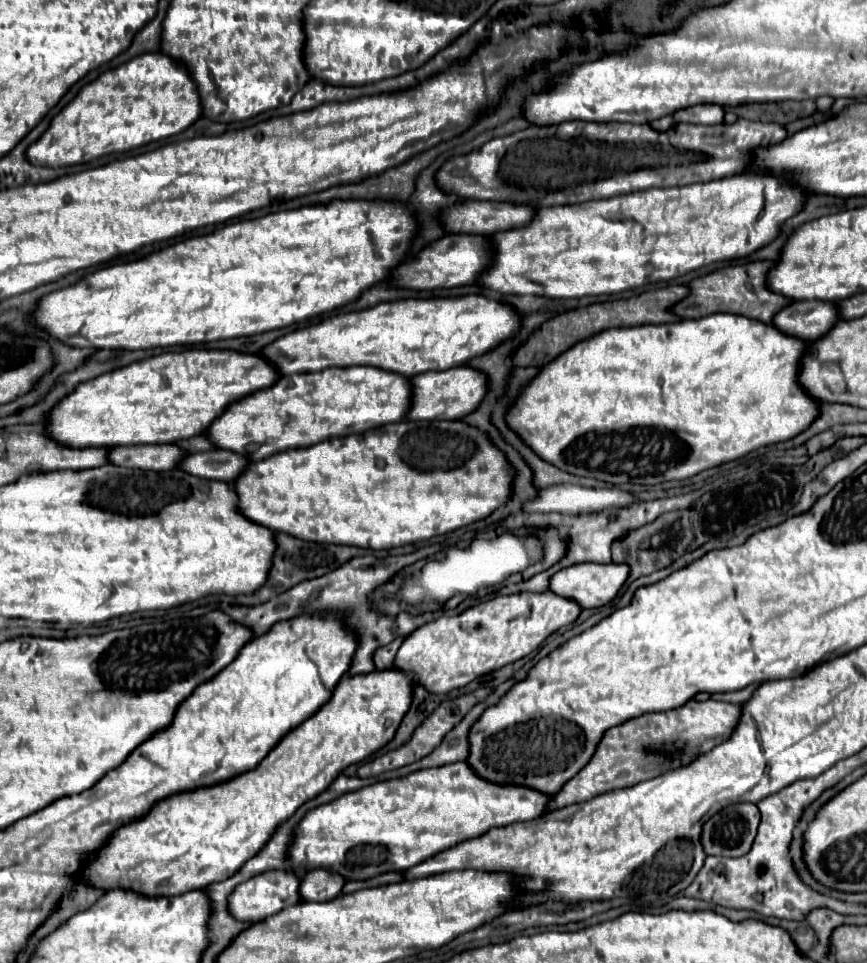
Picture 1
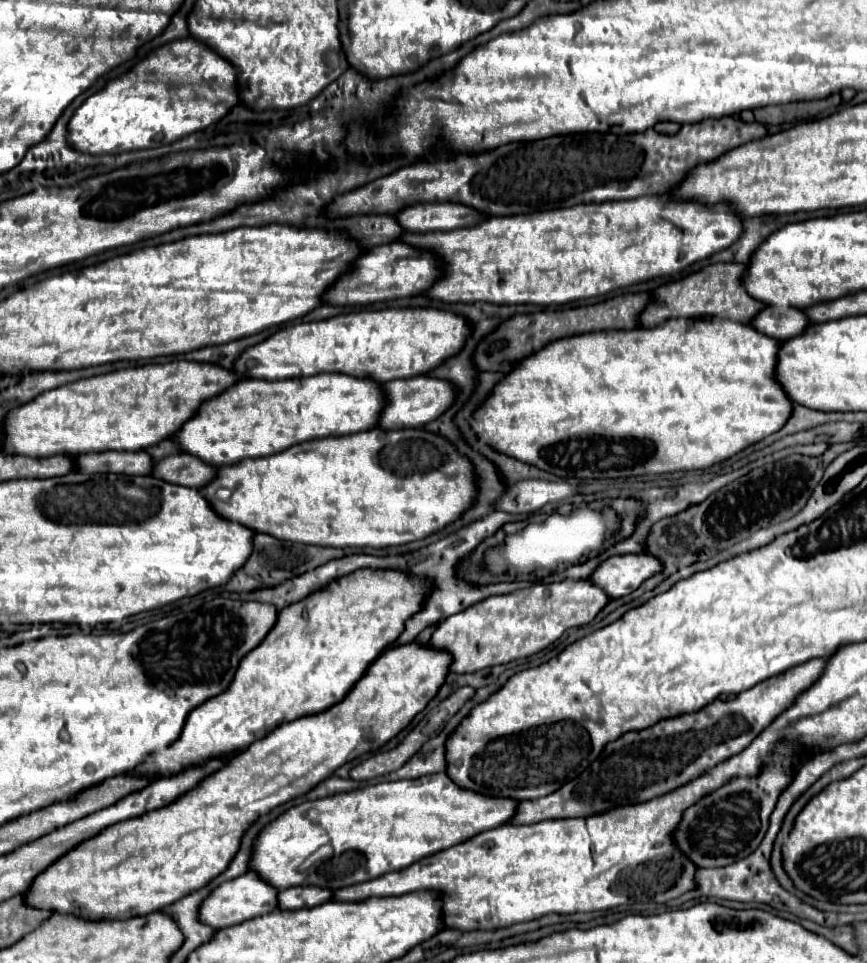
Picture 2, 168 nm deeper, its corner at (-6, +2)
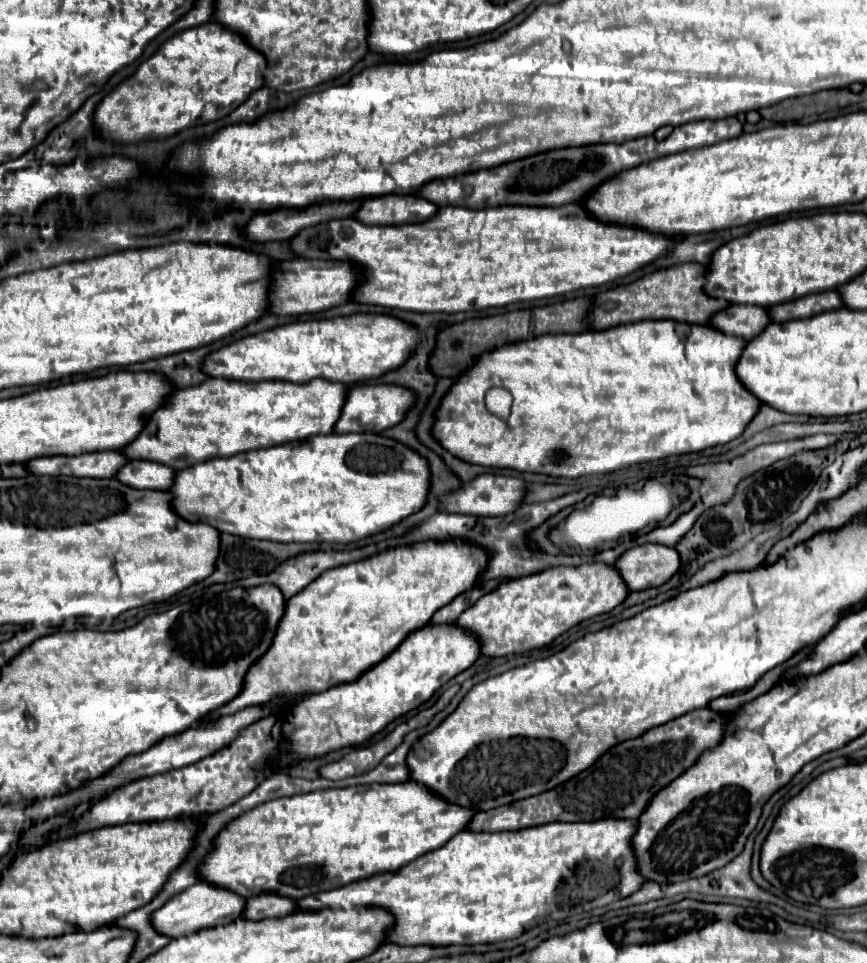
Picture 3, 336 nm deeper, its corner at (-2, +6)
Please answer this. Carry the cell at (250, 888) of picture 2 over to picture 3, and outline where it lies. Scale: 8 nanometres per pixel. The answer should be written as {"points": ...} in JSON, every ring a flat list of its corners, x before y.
{"points":[[198,882,198,884,190,886,188,890,180,892,178,896,174,896,160,910,156,910,156,914,152,916,152,924,162,934,168,934,172,938,180,938,184,934,192,934,202,928,212,928,212,926,222,926,222,924,234,922,236,918,242,916,244,906,246,906,244,896,240,896,228,888,216,886,216,884,212,886,210,882]]}

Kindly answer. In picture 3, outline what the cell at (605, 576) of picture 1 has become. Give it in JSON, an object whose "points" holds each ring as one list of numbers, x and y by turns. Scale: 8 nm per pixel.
{"points":[[644,544,626,550,614,562,628,590,646,590,662,586,680,568,680,558,674,548,660,544]]}

